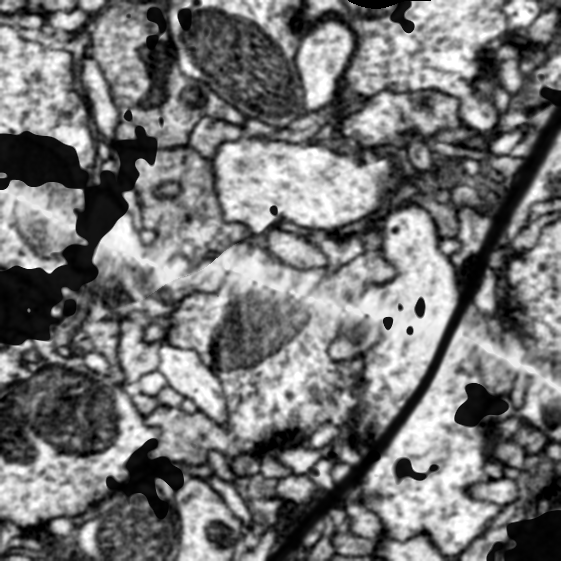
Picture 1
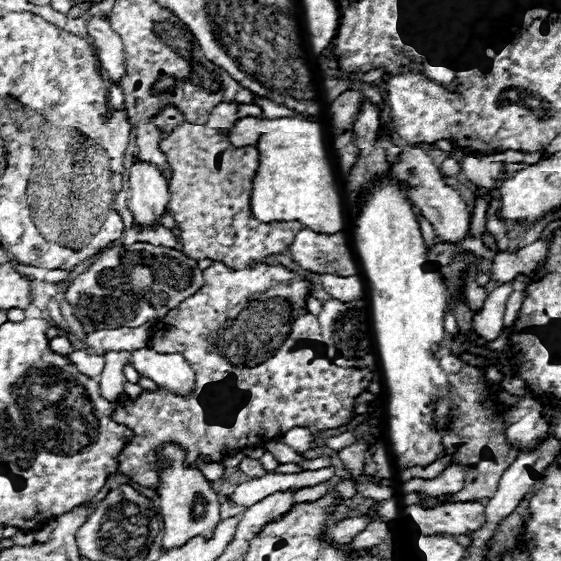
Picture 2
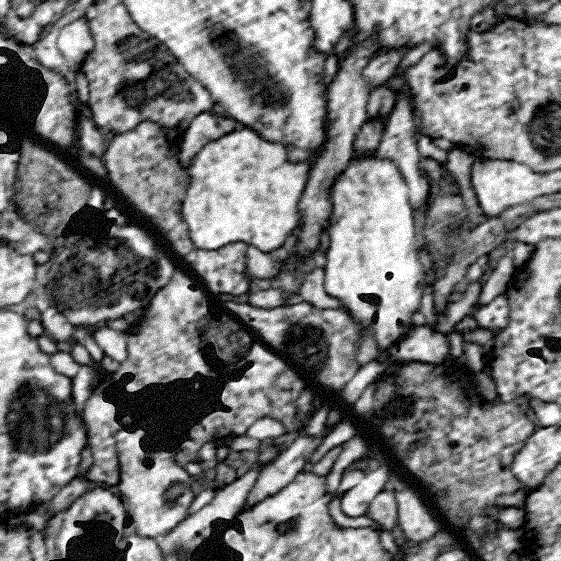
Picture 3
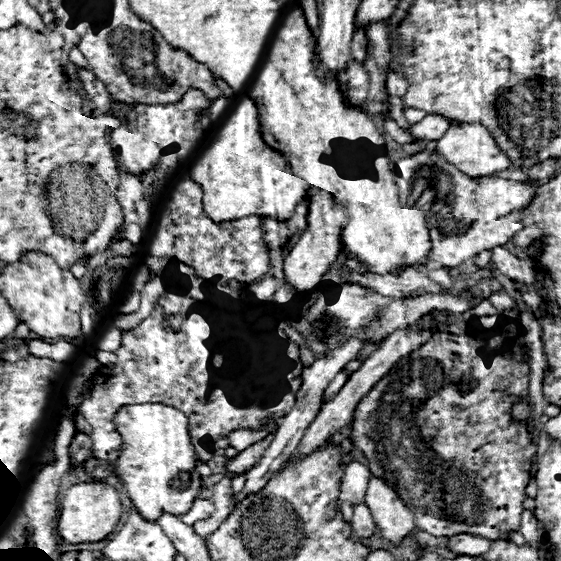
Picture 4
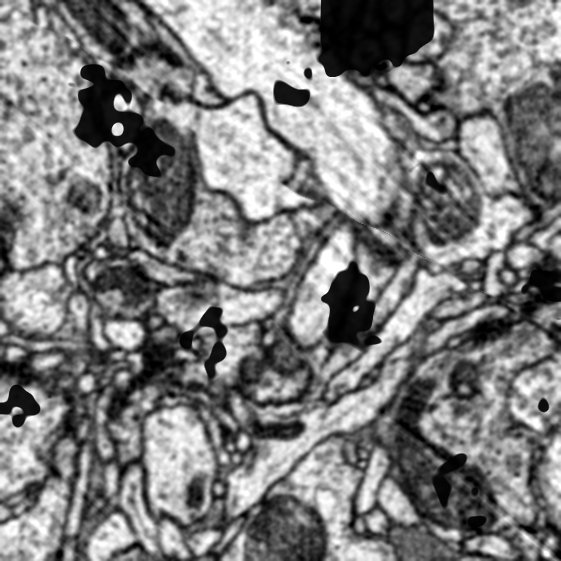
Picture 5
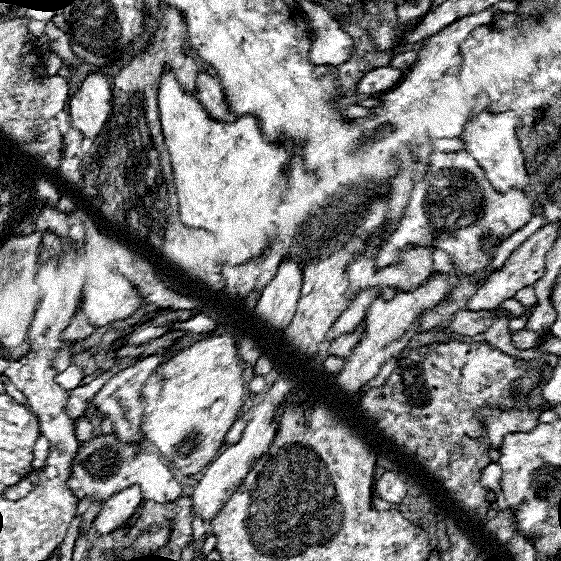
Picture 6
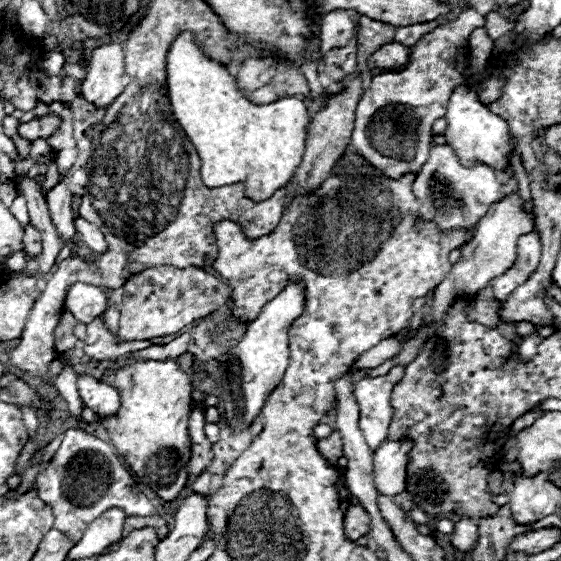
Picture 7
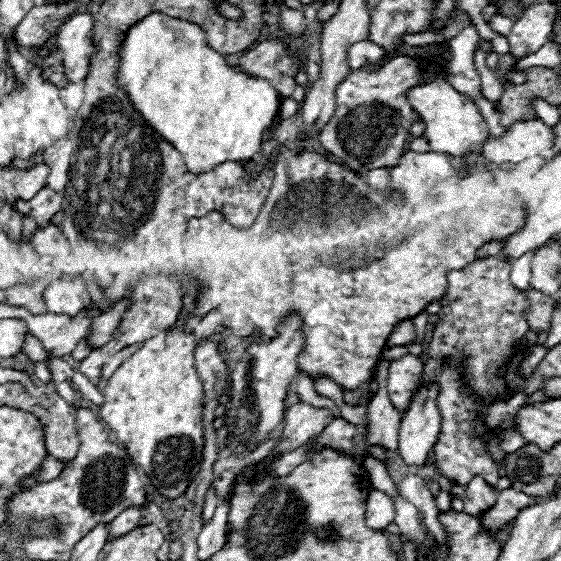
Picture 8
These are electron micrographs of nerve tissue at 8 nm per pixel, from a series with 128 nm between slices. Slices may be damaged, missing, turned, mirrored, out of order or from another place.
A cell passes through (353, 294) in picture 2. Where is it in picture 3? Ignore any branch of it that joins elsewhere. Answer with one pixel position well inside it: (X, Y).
(271, 298)

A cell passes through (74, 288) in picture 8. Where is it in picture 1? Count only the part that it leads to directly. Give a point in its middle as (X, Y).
(185, 369)

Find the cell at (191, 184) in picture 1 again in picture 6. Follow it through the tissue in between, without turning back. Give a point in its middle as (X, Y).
(128, 218)

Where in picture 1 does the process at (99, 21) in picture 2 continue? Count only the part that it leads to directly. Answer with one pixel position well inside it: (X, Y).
(106, 115)

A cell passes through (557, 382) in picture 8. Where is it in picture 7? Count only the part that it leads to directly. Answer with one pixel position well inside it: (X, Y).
(549, 405)

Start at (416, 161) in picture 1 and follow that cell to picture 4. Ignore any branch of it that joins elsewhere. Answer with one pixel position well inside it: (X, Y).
(359, 46)

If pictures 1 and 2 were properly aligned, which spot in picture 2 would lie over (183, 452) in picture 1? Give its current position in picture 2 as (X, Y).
(165, 450)

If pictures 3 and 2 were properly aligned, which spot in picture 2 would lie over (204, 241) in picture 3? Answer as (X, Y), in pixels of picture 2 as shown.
(257, 217)

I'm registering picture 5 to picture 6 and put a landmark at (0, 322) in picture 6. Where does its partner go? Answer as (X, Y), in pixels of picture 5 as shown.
(26, 327)

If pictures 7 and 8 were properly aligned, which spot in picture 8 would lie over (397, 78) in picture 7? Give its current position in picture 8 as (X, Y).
(378, 79)

